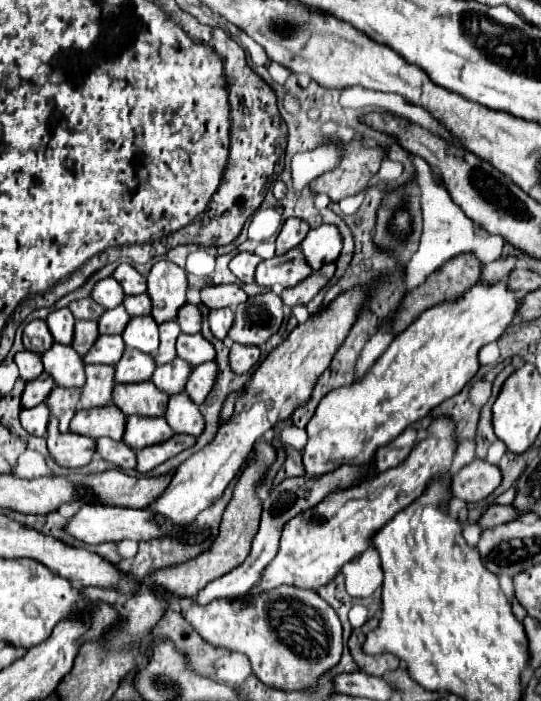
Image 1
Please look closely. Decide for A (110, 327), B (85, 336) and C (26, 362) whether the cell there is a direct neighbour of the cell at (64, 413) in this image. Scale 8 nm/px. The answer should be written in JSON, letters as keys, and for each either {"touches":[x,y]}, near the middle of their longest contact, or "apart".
{"A":"apart","B":"apart","C":"apart"}

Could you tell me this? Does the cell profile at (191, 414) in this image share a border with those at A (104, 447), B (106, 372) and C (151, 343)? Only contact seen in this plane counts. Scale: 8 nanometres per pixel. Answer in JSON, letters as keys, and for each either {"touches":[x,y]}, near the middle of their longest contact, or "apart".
{"A":"apart","B":"apart","C":"apart"}

